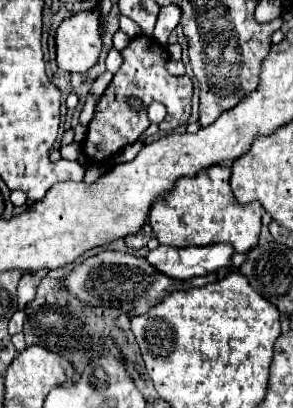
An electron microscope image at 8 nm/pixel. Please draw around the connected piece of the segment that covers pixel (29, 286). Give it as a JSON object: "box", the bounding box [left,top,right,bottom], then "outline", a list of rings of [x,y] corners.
{"box":[19,273,41,309],"outline":[[[25,273],[19,281],[19,309],[23,309],[25,305],[29,305],[29,301],[35,297],[35,289],[41,281],[41,275],[39,273]]]}

